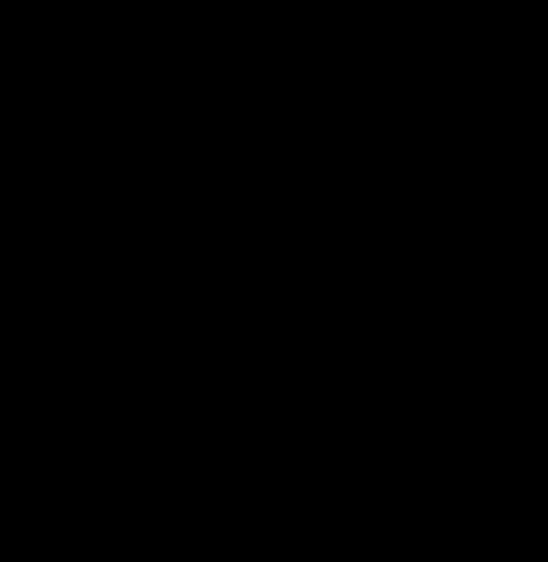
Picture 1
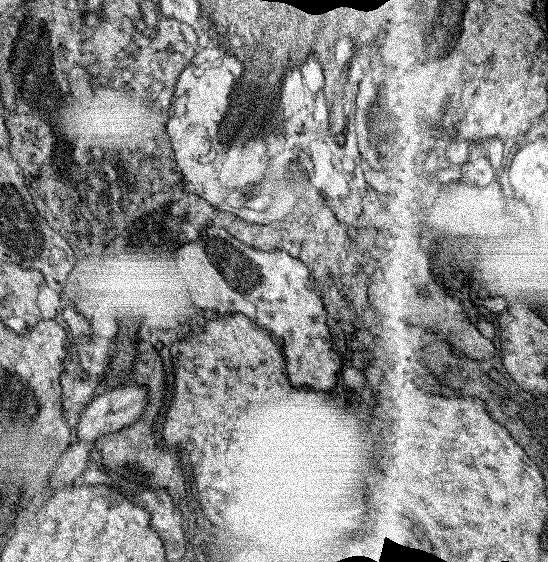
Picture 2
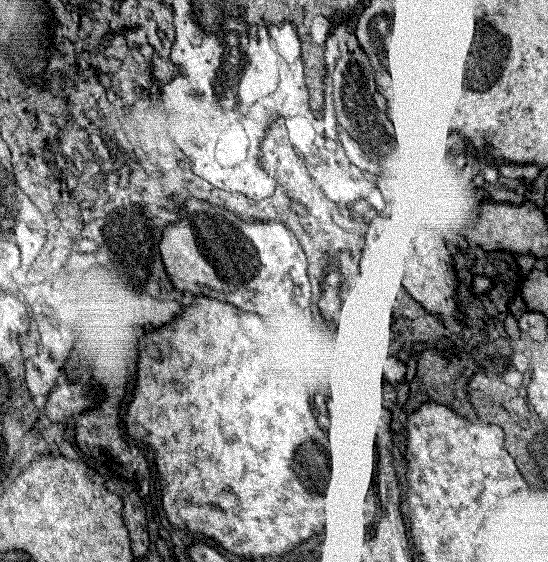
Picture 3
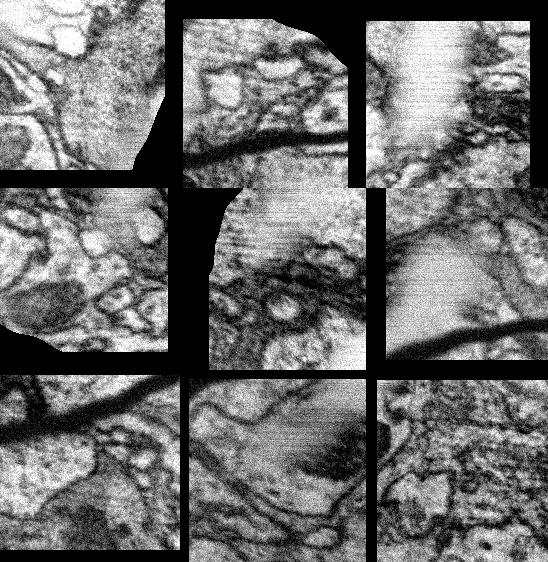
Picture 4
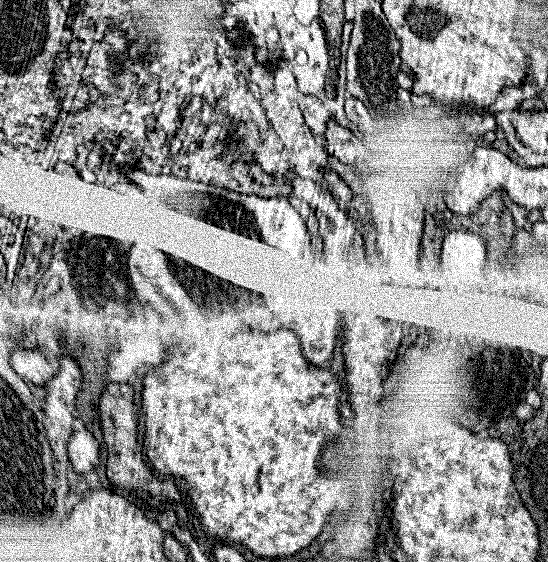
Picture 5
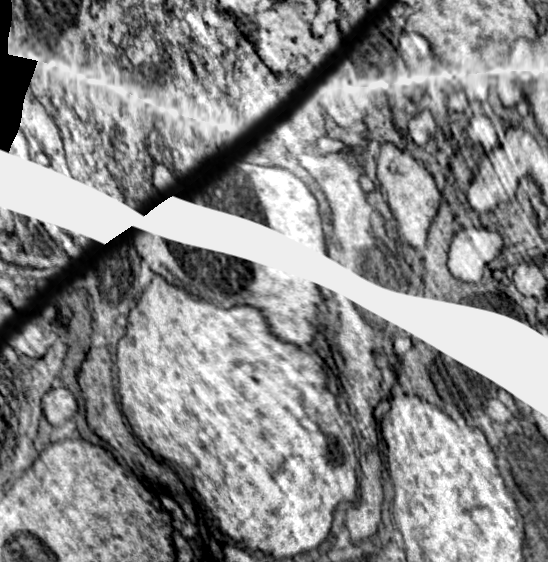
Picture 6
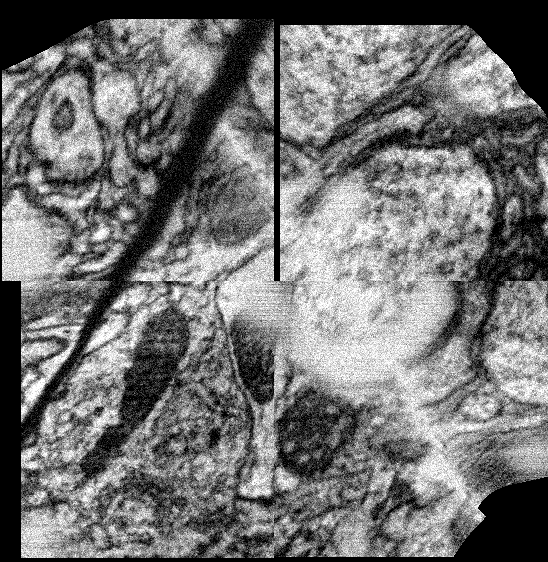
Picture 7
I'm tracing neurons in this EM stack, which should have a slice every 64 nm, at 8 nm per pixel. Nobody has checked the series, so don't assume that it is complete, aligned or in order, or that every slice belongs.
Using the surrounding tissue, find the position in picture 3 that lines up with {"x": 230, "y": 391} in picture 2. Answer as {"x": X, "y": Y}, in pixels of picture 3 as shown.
{"x": 205, "y": 387}

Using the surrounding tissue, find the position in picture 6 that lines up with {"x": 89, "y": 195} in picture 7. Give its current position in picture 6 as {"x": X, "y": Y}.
{"x": 517, "y": 87}

